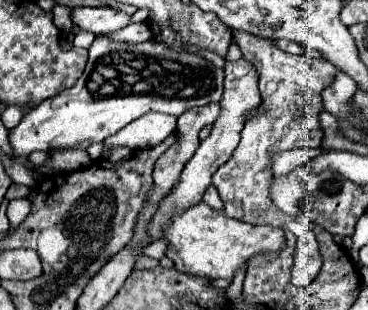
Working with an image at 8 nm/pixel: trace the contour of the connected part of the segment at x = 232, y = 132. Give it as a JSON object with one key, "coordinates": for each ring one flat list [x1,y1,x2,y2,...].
{"coordinates":[[242,57,238,61,226,61,224,71,226,71,226,81,224,81,224,97,220,101,220,115,214,121,208,139,200,141,200,147,196,149,194,157,184,167,184,173,180,177,180,183,176,185,176,189,160,203,160,209,156,211,156,217,152,219,152,225,150,225,150,242,163,238,164,227,168,221,171,221,172,216,180,213,182,209,188,209,202,201,206,187,212,183,212,173,232,157,232,153,240,141,244,123,248,121,248,113,260,105,258,73,256,73,256,67,248,59]]}

